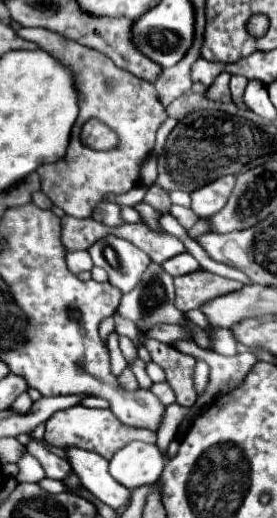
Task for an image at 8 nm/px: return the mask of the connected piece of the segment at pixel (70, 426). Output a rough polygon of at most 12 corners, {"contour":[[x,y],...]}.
{"contour":[[65,408],[47,420],[45,440],[111,460],[147,428],[125,426],[107,408]]}

